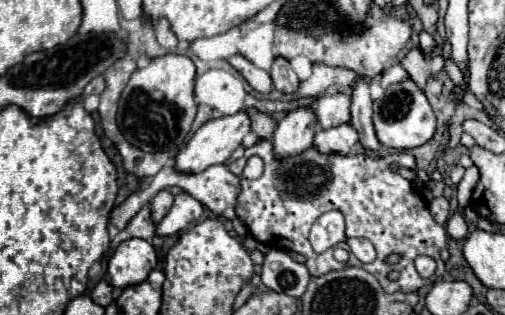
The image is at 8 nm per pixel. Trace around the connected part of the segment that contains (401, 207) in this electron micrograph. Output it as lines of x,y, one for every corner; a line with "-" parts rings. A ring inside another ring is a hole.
262,139
254,147
246,149
242,159
230,163
232,173
242,177
242,169
246,167
248,157
258,155
264,161
264,173
260,179
248,181
242,177
242,193
238,195
238,207
236,207
240,221
248,227
250,235
256,241
272,249
284,249
304,255
306,267
312,277
320,277
344,267
366,269
380,281
386,293
396,291
410,293
428,283
434,283
438,277
444,275
444,261
438,257
438,251
446,247
446,229
432,219
426,201
420,197
420,193
414,193
412,183
406,181
400,173
392,171
392,165
414,169
416,161
410,153
394,153
376,159
368,155
336,155
336,153
326,157
318,153
314,147
310,147
302,155
278,163
270,161
274,157
274,153
270,151
272,143
-
332,209
344,215
346,237
366,237
372,241
378,253
374,263
366,265
358,261
354,255
350,255
348,263
338,263
332,257
332,249
328,249
324,255
314,255
308,241
308,231
322,213
-
390,253
400,253
402,261
396,265
386,265
384,257
-
418,255
428,255
438,263
434,277
422,279
418,275
418,271
414,269
414,259
-
390,271
398,271
398,279
390,281
388,279

